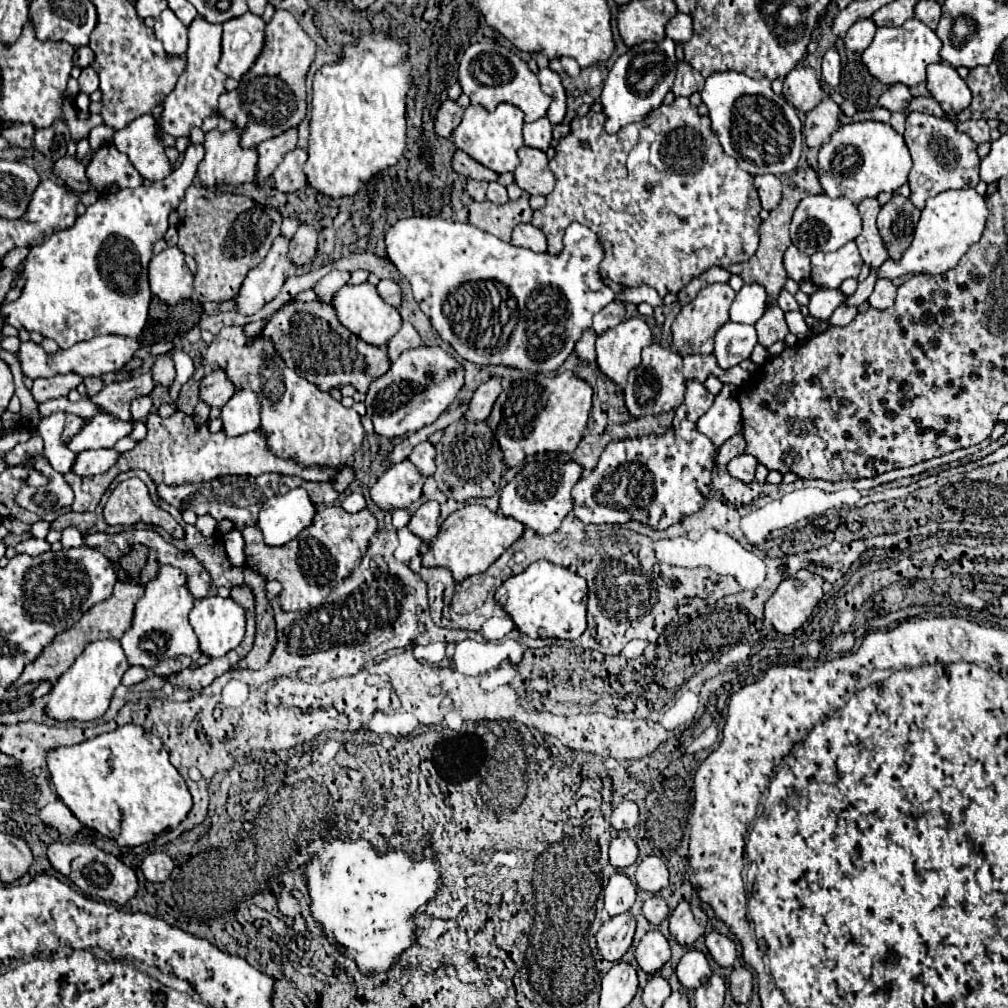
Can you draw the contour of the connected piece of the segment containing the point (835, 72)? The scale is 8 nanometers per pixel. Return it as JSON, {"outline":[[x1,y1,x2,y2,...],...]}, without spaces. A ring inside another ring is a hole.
{"outline":[[832,47,826,51,824,61,822,61,822,81,828,87,836,87,840,79,840,55,838,51]]}

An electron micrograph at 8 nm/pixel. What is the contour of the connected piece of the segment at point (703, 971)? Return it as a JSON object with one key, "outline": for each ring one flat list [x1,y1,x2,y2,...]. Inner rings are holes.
{"outline":[[690,949,680,959,680,963,676,967,676,975,678,975,678,981,682,983,684,989,696,989,702,983,706,983,706,979,710,979,712,971,710,971,706,955,696,949]]}

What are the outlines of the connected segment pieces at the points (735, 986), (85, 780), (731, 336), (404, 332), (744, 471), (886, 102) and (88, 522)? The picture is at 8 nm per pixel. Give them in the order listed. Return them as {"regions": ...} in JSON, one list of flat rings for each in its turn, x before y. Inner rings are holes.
{"regions":[[[736,965,730,973,730,993,736,1003,748,1003,752,997,752,975,746,967]],[[124,725,116,731,98,735,72,747,48,751,48,771,56,793,64,805,92,831,114,839,120,847,136,847,156,839,166,829,176,829,192,809,192,795,178,769,170,763,168,751,160,737,144,731,138,725]],[[728,321,716,333,714,355,722,369,730,369,744,359,750,359,750,353,756,345,756,329,752,325]],[[404,323,402,329,388,341,388,347,386,347,388,359,390,359,390,361,396,361,402,351,416,349,416,347,420,347,420,345,422,345,422,339,420,339,418,331,416,331,414,327,410,327,410,323]],[[738,455,728,463,728,473,734,479,740,479,742,483,752,483,754,481,754,471,756,471,758,461,752,455]],[[896,83,886,93,882,93,882,97,878,99,878,105,886,107,892,113,894,111,906,111,906,103,910,103,910,99,912,99,910,89,902,83]],[[106,491,106,495,102,497,102,501,100,501,100,505,98,505,96,511,92,511,92,513,74,513,74,511,64,513,64,515,56,517,56,519,50,523,50,527,52,527,54,531,62,531,62,529,66,529,66,527,76,527,76,529,82,533,82,537,92,535,92,533,100,533,100,531,102,531,102,533,114,533,114,527,106,525,104,517,102,517,102,509,104,509,104,503,106,503,106,499,108,499,108,493,110,493,110,491]]]}

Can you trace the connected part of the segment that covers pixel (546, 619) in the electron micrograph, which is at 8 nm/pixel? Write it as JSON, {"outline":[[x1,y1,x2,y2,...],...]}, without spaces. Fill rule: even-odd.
{"outline":[[536,561,522,573,506,579,496,589,494,599,510,615,516,629,528,637,578,639,586,631,586,593,586,579,578,573,570,573,550,561]]}

